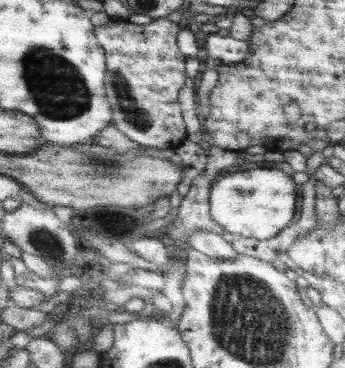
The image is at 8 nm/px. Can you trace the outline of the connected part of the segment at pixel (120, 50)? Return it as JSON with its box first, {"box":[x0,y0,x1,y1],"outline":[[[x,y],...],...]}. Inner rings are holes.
{"box":[94,18,186,150],"outline":[[[167,18],[153,19],[149,24],[136,25],[126,19],[111,19],[105,25],[94,26],[95,41],[104,52],[105,96],[111,106],[111,124],[130,142],[138,146],[151,146],[156,150],[174,149],[186,139],[184,122],[182,121],[180,104],[177,102],[177,92],[186,82],[184,73],[185,57],[176,47],[176,36],[179,32],[177,23]]]}

